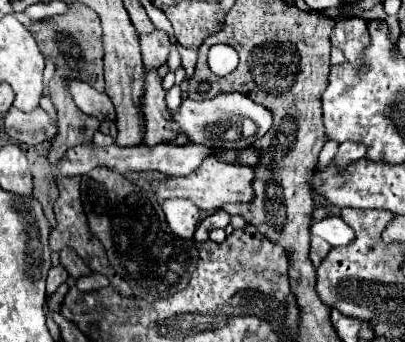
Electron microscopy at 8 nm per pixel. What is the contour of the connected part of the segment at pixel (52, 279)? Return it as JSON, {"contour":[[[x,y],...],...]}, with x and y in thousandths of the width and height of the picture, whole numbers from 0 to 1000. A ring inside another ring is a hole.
{"contour":[[[141,775],[141,781],[126,781],[121,787],[121,804],[116,804],[116,857],[121,863],[131,863],[136,851],[141,851],[141,839],[151,833],[151,827],[160,827],[165,822],[165,798],[160,798],[160,787],[156,787],[156,775]]]}

